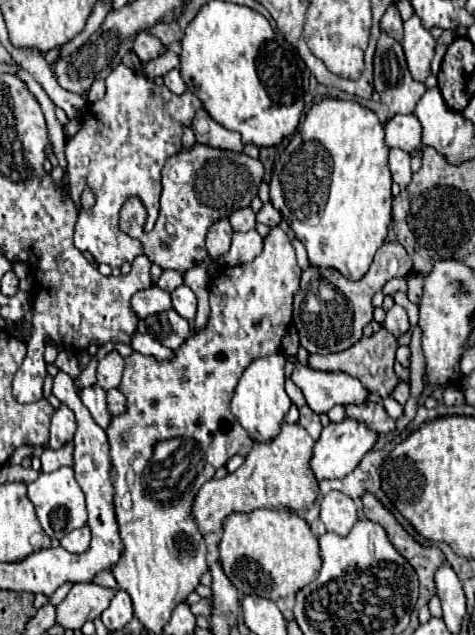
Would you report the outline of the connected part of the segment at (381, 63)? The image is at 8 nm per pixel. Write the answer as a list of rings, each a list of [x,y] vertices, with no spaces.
[[[384,32],[378,40],[378,48],[374,56],[374,90],[380,94],[380,102],[388,106],[388,118],[396,114],[412,114],[418,100],[422,98],[422,92],[426,92],[426,86],[410,76],[402,52],[402,44],[398,40],[390,40],[390,36],[386,36]]]

